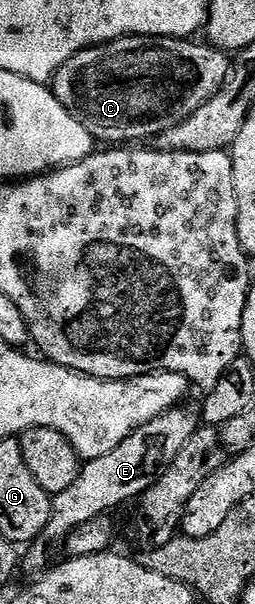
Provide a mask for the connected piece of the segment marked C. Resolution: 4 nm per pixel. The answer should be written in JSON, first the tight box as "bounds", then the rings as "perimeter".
{"bounds":[50,35,230,145],"perimeter":[[[123,35],[121,39],[111,39],[108,43],[99,43],[97,47],[87,47],[78,53],[74,53],[74,57],[70,57],[70,61],[66,61],[66,65],[62,65],[56,70],[56,76],[50,80],[50,89],[56,94],[60,104],[78,122],[86,125],[86,129],[91,133],[93,140],[100,142],[101,139],[104,142],[101,144],[104,145],[124,145],[129,141],[148,141],[162,134],[166,129],[186,121],[186,117],[190,117],[190,113],[194,113],[194,109],[206,105],[206,101],[210,101],[210,97],[214,97],[214,93],[218,93],[220,86],[228,80],[230,74],[229,56],[225,52],[219,51],[217,47],[205,45],[203,42],[201,42],[202,44],[192,42],[196,41],[191,38],[171,39],[170,37],[158,37],[157,35]]]}

